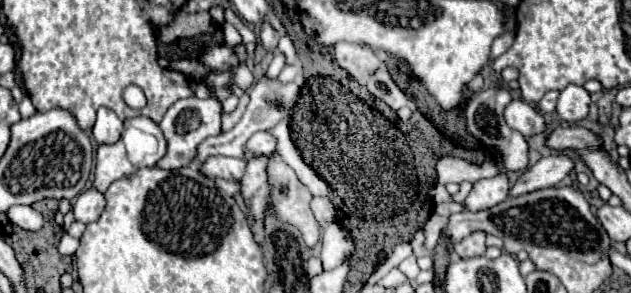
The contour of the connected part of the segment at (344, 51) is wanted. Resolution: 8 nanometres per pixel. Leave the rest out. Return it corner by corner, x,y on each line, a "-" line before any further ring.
338,42
334,46
334,60
356,80
364,80
380,64
378,56
368,46
352,42

